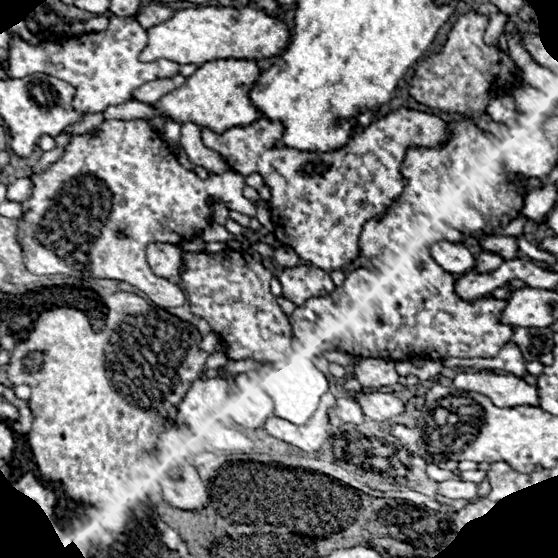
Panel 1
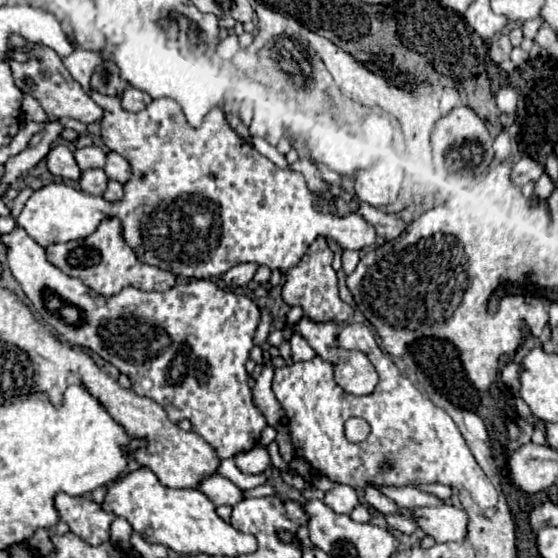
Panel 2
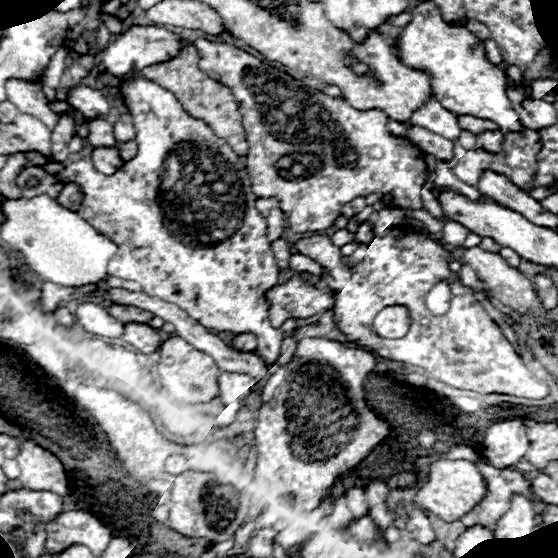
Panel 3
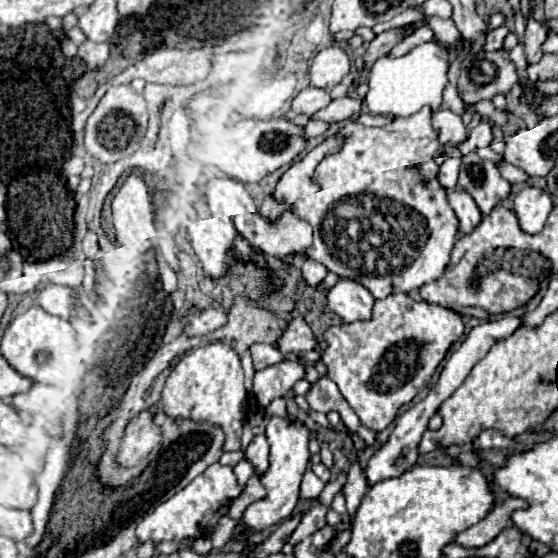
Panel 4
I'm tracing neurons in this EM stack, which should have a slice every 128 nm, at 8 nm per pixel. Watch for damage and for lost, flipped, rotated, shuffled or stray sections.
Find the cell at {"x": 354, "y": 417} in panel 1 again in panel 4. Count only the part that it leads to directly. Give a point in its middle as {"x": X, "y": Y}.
{"x": 309, "y": 102}

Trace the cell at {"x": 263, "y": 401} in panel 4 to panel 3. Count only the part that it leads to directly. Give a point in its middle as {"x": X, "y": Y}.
{"x": 366, "y": 235}

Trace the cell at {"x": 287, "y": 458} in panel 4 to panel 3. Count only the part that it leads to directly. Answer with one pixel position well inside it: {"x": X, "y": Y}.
{"x": 541, "y": 245}

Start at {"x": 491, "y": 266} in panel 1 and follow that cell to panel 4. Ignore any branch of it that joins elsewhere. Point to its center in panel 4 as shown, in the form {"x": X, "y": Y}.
{"x": 465, "y": 211}

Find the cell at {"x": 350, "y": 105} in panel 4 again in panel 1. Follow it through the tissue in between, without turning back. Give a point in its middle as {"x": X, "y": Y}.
{"x": 377, "y": 373}

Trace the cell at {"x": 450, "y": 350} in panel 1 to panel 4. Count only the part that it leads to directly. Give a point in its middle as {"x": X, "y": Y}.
{"x": 363, "y": 195}

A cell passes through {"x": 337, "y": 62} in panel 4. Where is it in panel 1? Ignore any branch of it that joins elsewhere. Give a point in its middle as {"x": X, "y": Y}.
{"x": 375, "y": 405}

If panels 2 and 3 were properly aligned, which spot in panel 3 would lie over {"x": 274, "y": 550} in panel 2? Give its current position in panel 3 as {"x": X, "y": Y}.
{"x": 518, "y": 179}

